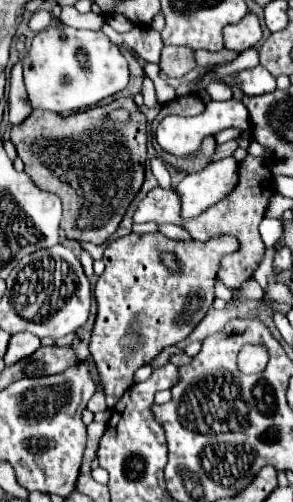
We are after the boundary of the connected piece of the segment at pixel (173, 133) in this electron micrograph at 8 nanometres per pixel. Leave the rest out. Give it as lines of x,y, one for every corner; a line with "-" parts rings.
237,99
209,101
201,115
190,119
182,116
167,115
159,123
159,127
155,131
155,137
157,137
157,143
161,145
163,151
173,153
175,157
189,157
189,155
195,155
201,149
201,143
203,143
203,139
207,135
215,135
217,131
227,129
227,127
237,127
241,131
249,129
249,113
247,113
245,105
241,101
237,101

